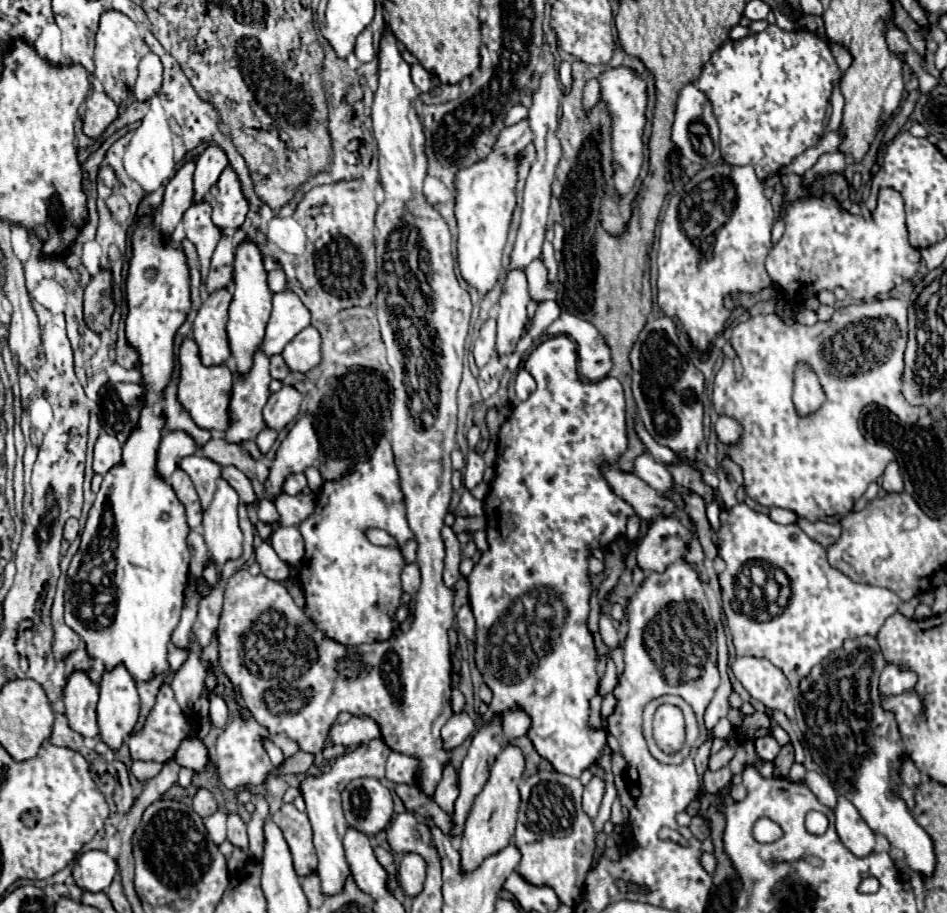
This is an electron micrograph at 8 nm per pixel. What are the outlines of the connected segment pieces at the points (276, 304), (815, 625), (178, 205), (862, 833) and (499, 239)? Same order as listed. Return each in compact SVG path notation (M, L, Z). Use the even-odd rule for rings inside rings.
M287 290L273 294L273 312L267 322L261 348L267 356L281 354L287 342L291 342L309 324L311 314L295 292Z
M745 502L721 510L719 554L727 562L725 572L719 574L723 590L723 612L733 634L733 644L739 656L767 658L789 678L797 692L799 680L825 658L831 650L843 646L845 638L859 638L865 634L877 636L889 614L897 612L901 598L889 588L859 584L833 568L827 562L827 550L813 542L797 524L777 524L767 514L755 512ZM749 560L763 560L781 568L791 582L791 598L779 616L763 616L749 602L751 612L745 614L745 602L735 594L735 576Z
M195 160L185 162L175 176L165 186L165 196L161 204L161 234L171 234L175 226L181 222L189 202L193 202L193 170Z
M839 798L839 804L835 808L835 830L839 840L855 856L863 858L873 852L875 834L869 830L869 826L865 826L865 820L847 798Z
M521 120L513 126L503 128L497 146L489 154L489 158L473 164L471 168L459 170L455 186L457 186L457 204L455 216L459 226L459 240L457 240L457 264L463 280L473 286L481 296L491 292L501 274L501 254L507 242L509 222L515 210L515 156L533 140L529 130L529 120Z

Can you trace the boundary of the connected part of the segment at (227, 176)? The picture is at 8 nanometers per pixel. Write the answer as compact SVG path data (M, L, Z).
M227 166L215 186L207 194L207 202L213 206L213 222L225 234L233 234L239 228L247 214L247 198L241 190L241 182L231 166Z

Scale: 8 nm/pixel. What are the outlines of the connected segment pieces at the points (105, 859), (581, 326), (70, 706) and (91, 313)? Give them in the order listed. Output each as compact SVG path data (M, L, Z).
M91 850L79 856L73 866L73 880L81 890L105 892L117 872L115 860L101 850Z
M563 312L547 328L547 334L549 336L565 334L577 342L577 346L579 346L579 372L587 380L601 380L613 368L611 350L605 342L605 338L599 334L599 330L593 324Z
M75 670L69 674L67 684L63 688L63 704L65 716L69 726L79 732L81 736L97 736L97 698L99 698L99 684L93 682L85 672Z
M101 270L97 278L91 278L91 282L85 288L83 296L83 318L85 324L93 332L103 332L111 324L113 314L113 296L111 296L111 272Z

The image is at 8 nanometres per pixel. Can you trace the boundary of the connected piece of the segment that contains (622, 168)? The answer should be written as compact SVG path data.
M613 68L601 76L601 96L607 102L607 108L613 116L613 154L615 154L615 164L617 164L615 186L619 194L625 194L631 190L643 164L641 132L645 126L645 106L647 106L645 82L641 76L637 76L629 68Z

